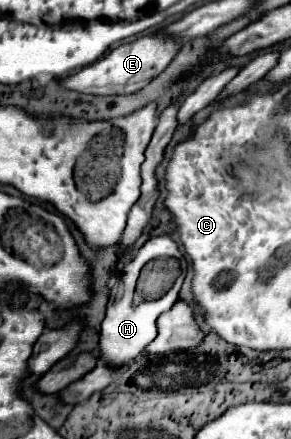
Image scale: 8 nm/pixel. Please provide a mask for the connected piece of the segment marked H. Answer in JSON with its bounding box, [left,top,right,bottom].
[99,236,183,368]

